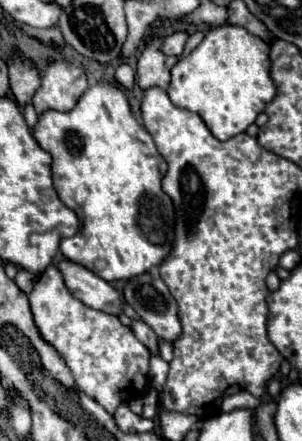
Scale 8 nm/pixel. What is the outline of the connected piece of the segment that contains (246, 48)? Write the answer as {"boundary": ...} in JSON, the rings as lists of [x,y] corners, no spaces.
{"boundary":[[[224,24],[210,28],[202,44],[172,68],[172,82],[168,86],[168,96],[176,106],[196,112],[218,140],[228,140],[244,132],[276,94],[276,88],[270,78],[268,52],[270,52],[270,44],[266,44],[258,36],[252,36],[248,30],[240,26]]]}

